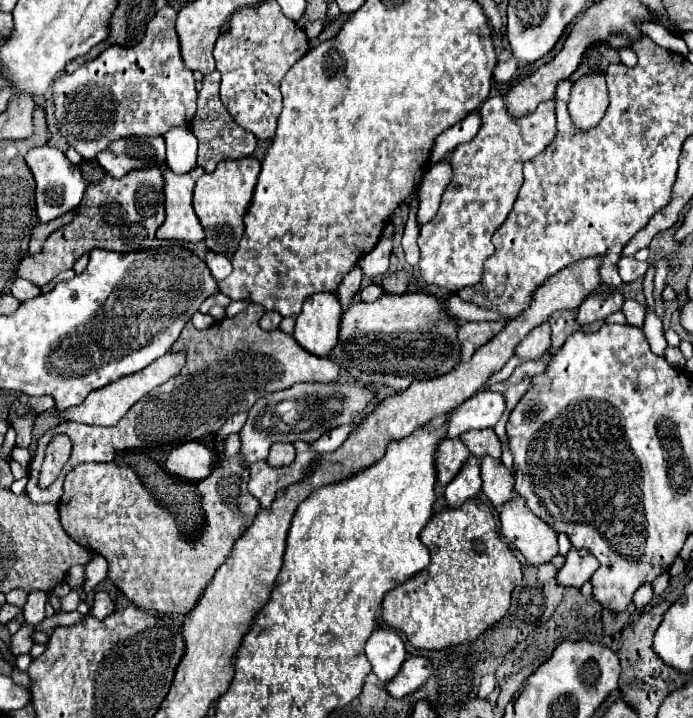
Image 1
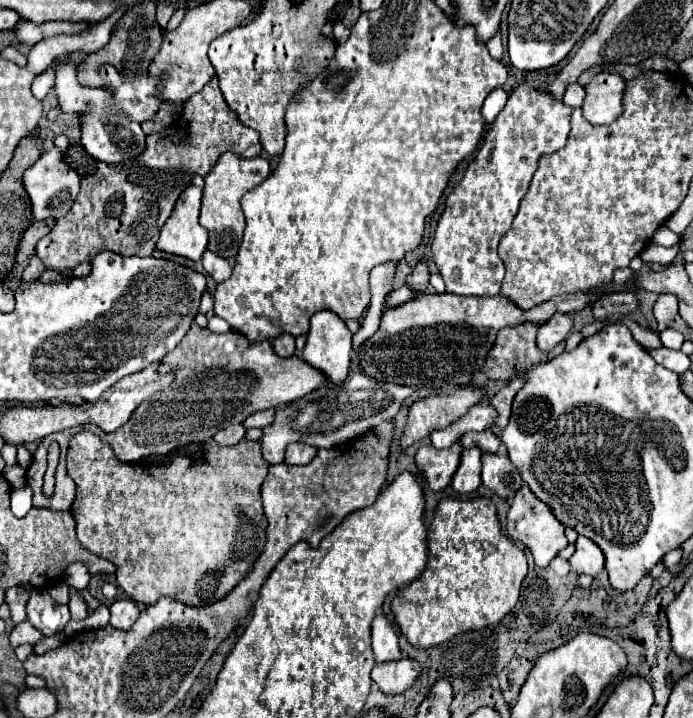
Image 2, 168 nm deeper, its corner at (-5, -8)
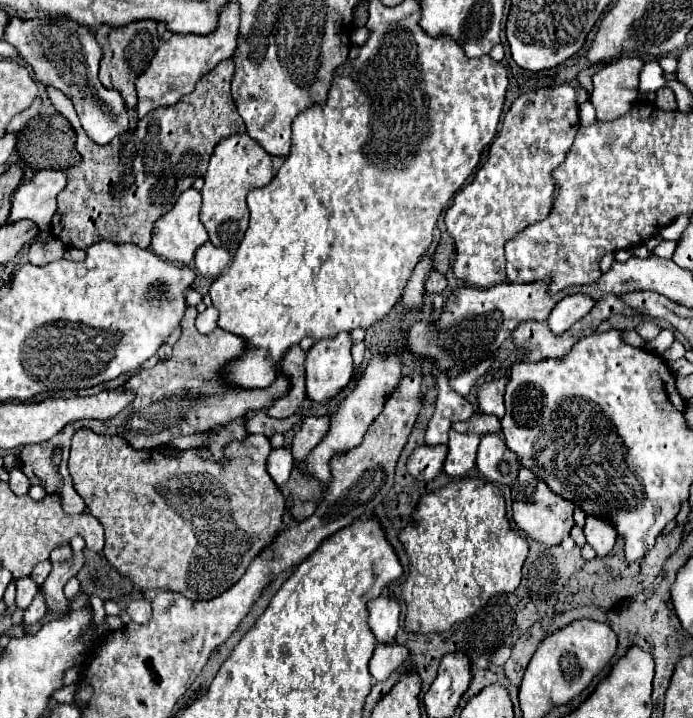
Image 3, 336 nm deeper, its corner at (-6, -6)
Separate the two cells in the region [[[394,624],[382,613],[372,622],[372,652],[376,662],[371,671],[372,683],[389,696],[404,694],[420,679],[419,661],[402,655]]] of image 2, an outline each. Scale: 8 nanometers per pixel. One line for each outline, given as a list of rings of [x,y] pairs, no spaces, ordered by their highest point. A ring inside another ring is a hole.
[[[382,613],[372,622],[372,652],[376,663],[392,663],[401,660],[402,652],[394,624]]]
[[[402,656],[401,660],[392,663],[376,663],[371,671],[372,683],[376,683],[381,692],[389,696],[404,694],[409,688],[413,687],[417,679],[420,679],[422,666],[415,659]]]

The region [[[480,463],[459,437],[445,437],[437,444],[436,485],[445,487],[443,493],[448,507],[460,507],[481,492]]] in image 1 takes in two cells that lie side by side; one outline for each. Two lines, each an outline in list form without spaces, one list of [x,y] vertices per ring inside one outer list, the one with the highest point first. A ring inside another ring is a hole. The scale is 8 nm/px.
[[[445,437],[437,444],[435,454],[436,485],[447,487],[466,466],[471,453],[459,437]]]
[[[474,455],[467,460],[459,475],[445,487],[445,500],[450,508],[460,507],[466,500],[476,497],[482,488],[480,459]]]

